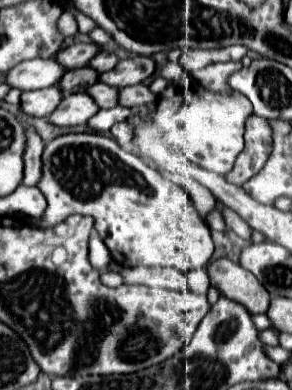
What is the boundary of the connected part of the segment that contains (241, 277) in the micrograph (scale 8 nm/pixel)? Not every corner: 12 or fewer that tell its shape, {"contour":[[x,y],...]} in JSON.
{"contour":[[228,258],[208,262],[210,286],[242,302],[268,310],[270,294],[254,274]]}

